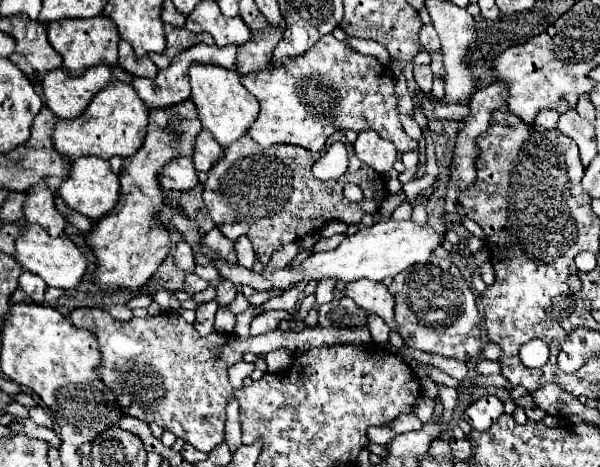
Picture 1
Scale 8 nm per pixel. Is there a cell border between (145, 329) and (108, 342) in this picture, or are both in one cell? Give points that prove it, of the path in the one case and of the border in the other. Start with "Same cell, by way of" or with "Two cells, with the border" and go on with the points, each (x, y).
Same cell, by way of (137, 331), (127, 342)

